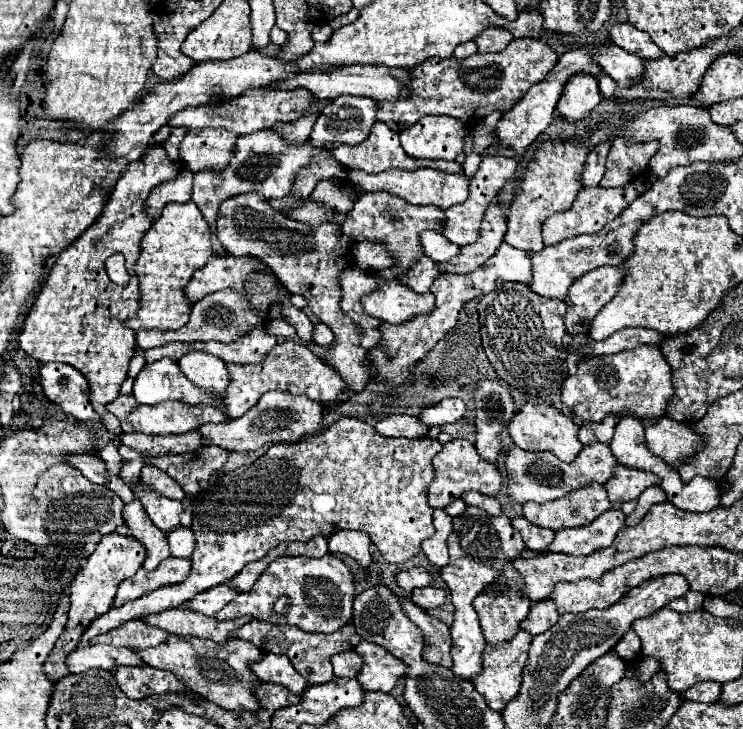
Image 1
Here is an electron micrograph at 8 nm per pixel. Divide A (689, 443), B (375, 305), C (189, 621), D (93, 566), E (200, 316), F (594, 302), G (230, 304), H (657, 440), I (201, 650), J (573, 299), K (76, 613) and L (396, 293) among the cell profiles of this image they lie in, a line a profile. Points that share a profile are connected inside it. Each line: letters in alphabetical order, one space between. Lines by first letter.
A H
B L
C
D K
E G
F J
I

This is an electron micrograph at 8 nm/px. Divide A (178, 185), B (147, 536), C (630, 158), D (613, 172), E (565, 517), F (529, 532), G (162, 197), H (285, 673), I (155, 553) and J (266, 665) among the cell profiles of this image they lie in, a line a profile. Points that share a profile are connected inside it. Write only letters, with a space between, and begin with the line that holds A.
A G
B I
C D
E
F
H J

